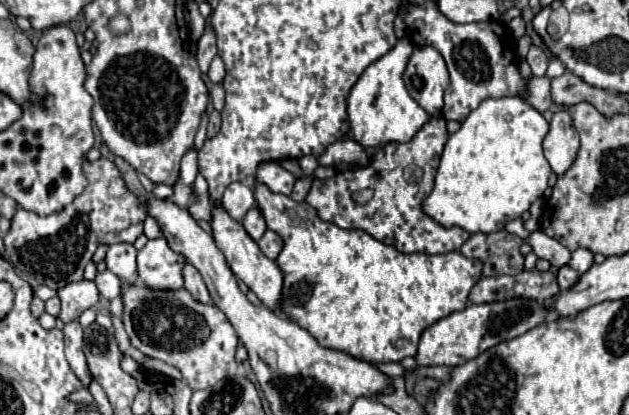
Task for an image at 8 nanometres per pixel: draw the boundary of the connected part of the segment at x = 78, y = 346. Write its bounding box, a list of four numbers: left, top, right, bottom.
[62,321,92,387]

